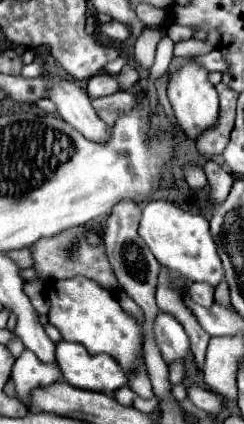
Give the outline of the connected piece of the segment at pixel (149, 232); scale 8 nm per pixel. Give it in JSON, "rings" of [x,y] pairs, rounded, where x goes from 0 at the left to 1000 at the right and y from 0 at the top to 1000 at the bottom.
{"rings":[[[623,472],[582,491],[566,552],[607,575],[639,613],[730,642],[746,656],[877,675],[918,656],[918,632],[861,552],[861,528],[836,509],[754,500],[680,472]]]}

